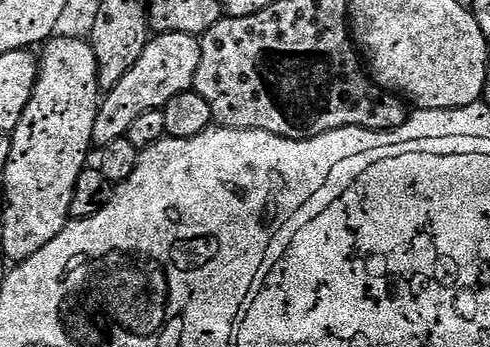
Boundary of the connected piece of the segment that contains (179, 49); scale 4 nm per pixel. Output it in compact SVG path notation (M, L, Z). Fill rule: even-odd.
M170 31L154 34L139 61L127 69L123 81L104 92L95 117L94 144L100 148L107 145L107 141L125 138L131 121L135 121L139 113L160 111L167 101L171 101L171 97L190 90L195 81L195 69L199 69L200 52L201 40L196 35Z

